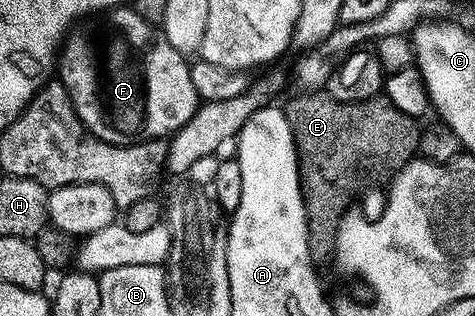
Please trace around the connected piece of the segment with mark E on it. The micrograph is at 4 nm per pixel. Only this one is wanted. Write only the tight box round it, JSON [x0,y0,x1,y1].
[282,92,421,259]

